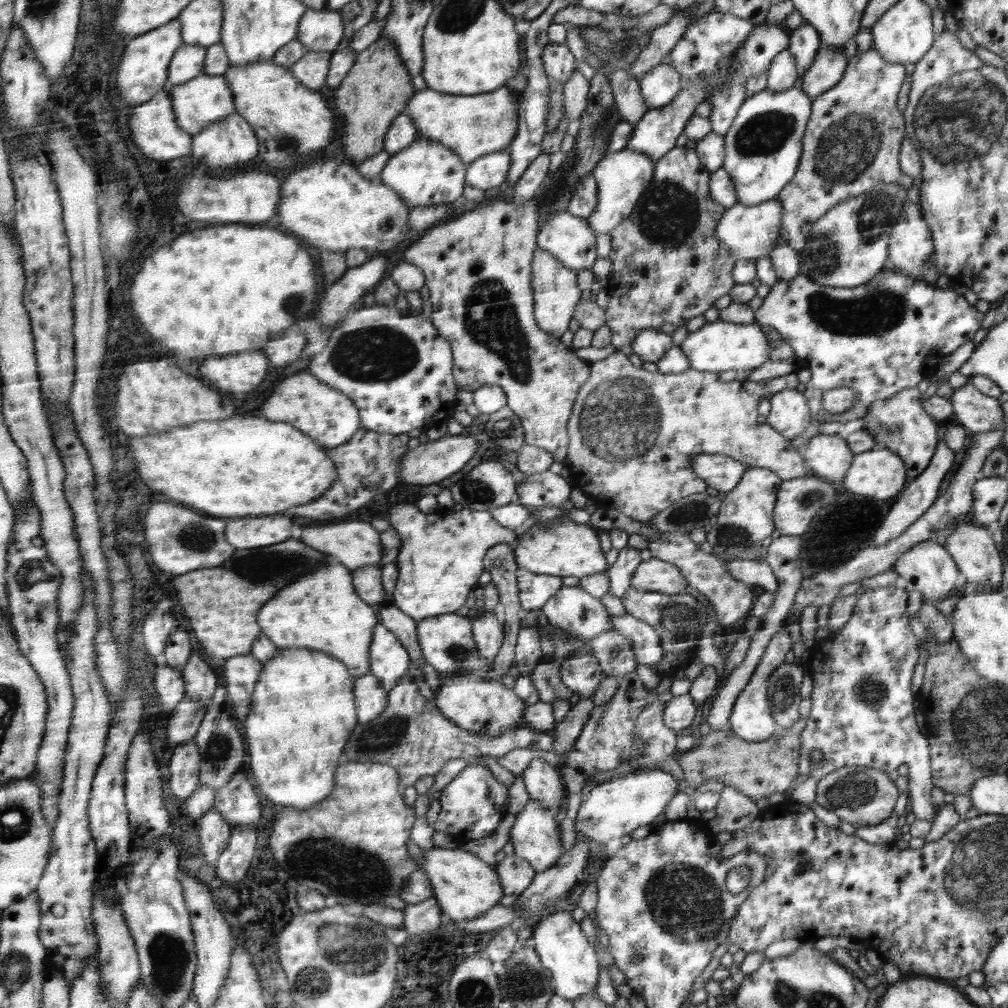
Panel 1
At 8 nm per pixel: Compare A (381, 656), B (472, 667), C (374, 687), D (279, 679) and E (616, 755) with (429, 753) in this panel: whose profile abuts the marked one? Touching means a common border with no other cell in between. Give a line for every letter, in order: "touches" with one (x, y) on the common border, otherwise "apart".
A: touches (399, 681)
B: apart
C: touches (380, 713)
D: touches (350, 736)
E: touches (523, 748)

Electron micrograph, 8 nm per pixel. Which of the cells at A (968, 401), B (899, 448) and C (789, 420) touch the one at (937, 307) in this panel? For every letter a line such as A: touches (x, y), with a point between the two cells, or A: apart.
A: apart
B: touches (884, 400)
C: touches (807, 405)

